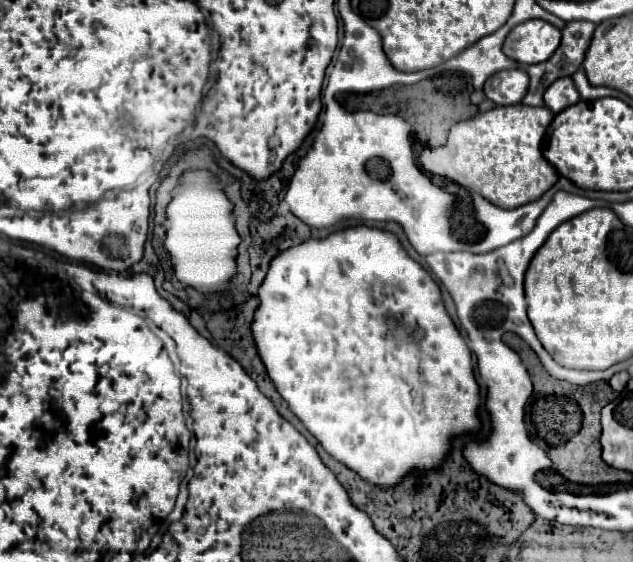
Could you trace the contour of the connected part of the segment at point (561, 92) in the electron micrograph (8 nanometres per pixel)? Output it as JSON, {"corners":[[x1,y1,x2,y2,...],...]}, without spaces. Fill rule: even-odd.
{"corners":[[561,77,545,91,543,99,547,109,551,109,553,113,561,113,563,109,579,101,579,91,575,89,575,83,571,77]]}

